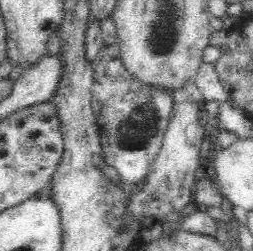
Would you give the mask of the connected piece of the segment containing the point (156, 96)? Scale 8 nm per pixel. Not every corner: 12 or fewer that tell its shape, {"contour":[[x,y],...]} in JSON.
{"contour":[[120,46],[91,62],[104,161],[138,183],[156,161],[174,88],[140,80]]}

